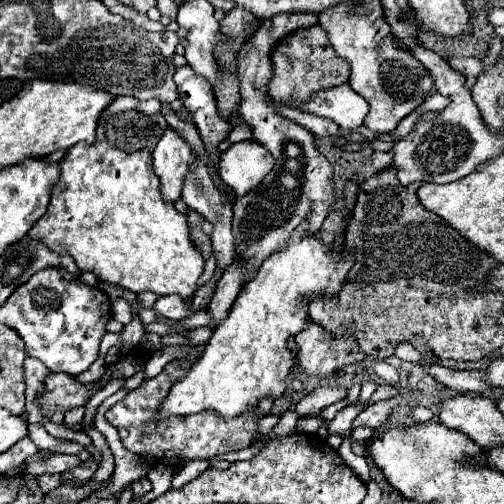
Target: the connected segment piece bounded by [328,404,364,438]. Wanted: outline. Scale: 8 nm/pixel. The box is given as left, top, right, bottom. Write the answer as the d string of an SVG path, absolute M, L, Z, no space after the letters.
M350 404L348 408L340 410L332 422L328 422L328 434L336 434L342 438L350 438L352 434L352 420L362 412L364 406Z

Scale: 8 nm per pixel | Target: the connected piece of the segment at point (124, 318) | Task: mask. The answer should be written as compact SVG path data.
M116 298L110 302L110 308L112 308L112 318L120 324L128 324L132 320L132 308L130 304L124 300L124 298Z

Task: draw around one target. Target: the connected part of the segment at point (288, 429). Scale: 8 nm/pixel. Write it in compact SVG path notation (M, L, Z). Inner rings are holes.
M284 412L282 420L278 422L276 430L274 430L274 436L290 436L296 432L296 420L298 420L298 414L296 412Z

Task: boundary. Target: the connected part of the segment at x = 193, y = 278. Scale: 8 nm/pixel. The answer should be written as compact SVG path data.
M132 96L112 100L98 118L96 142L75 144L60 160L60 178L52 188L48 212L28 236L42 240L60 256L70 254L80 272L92 272L136 294L152 290L158 296L192 296L204 272L204 258L190 242L186 216L162 200L152 170L154 144L166 128L158 100L142 102Z

